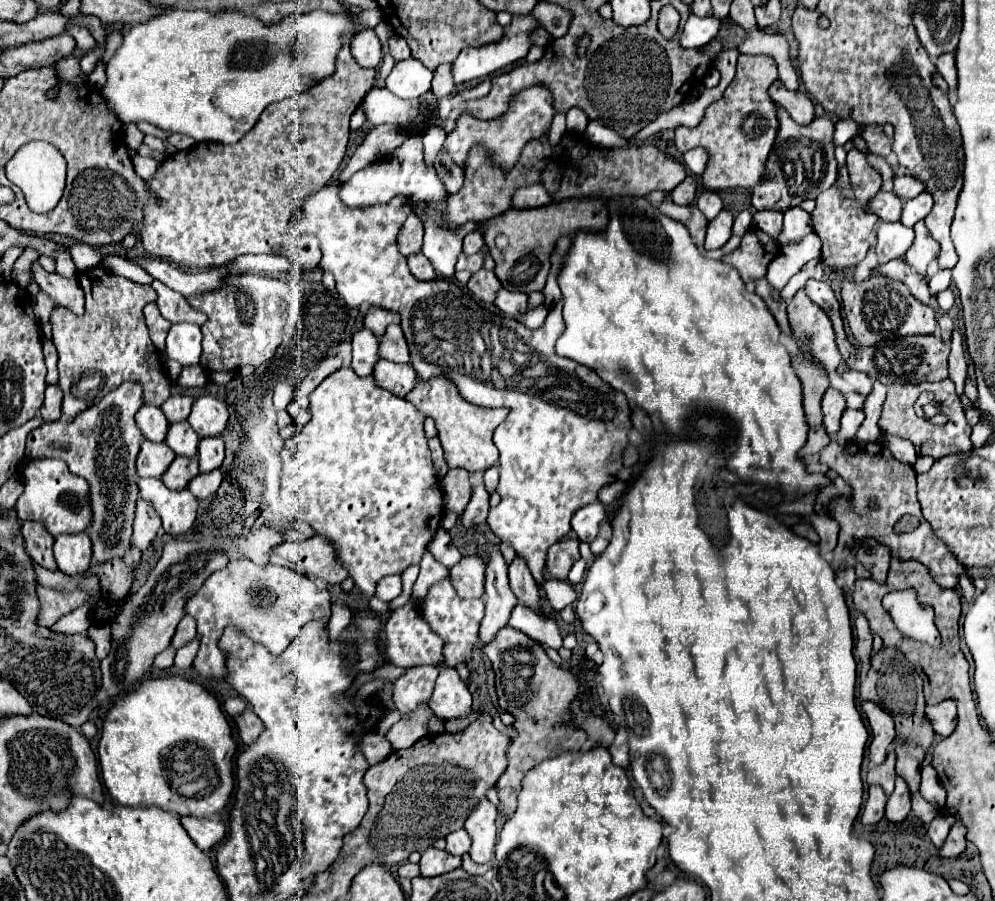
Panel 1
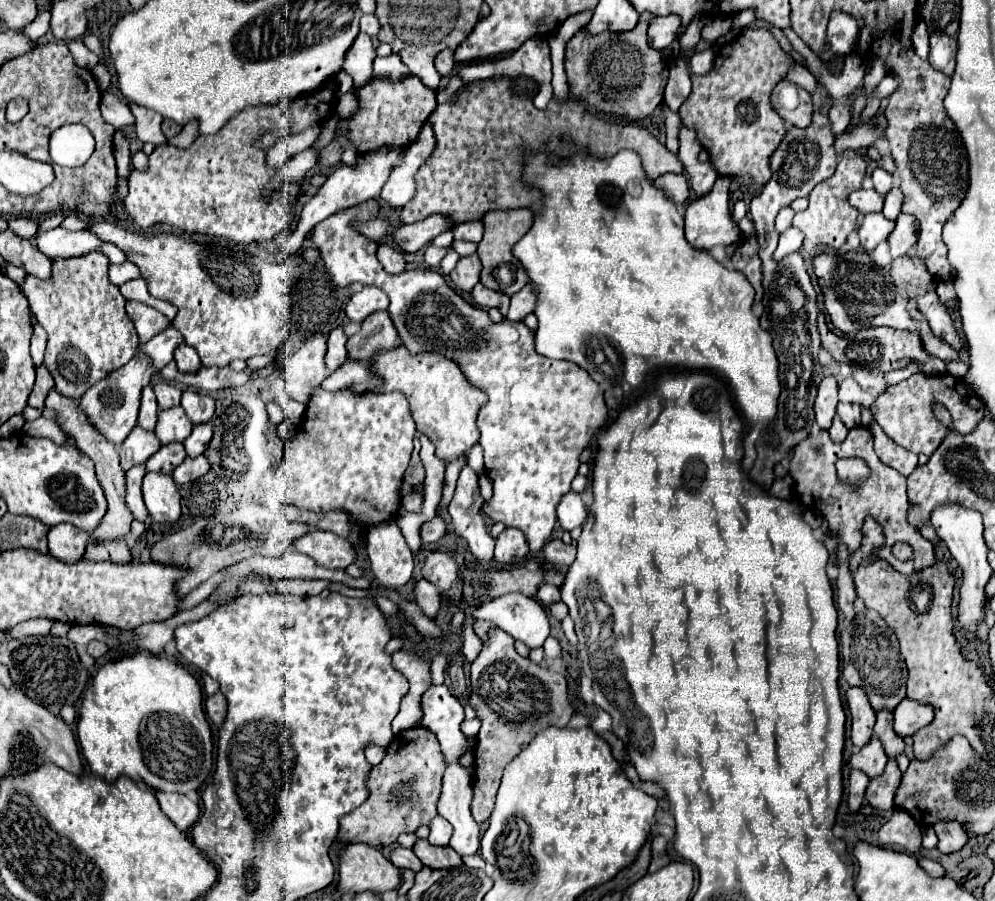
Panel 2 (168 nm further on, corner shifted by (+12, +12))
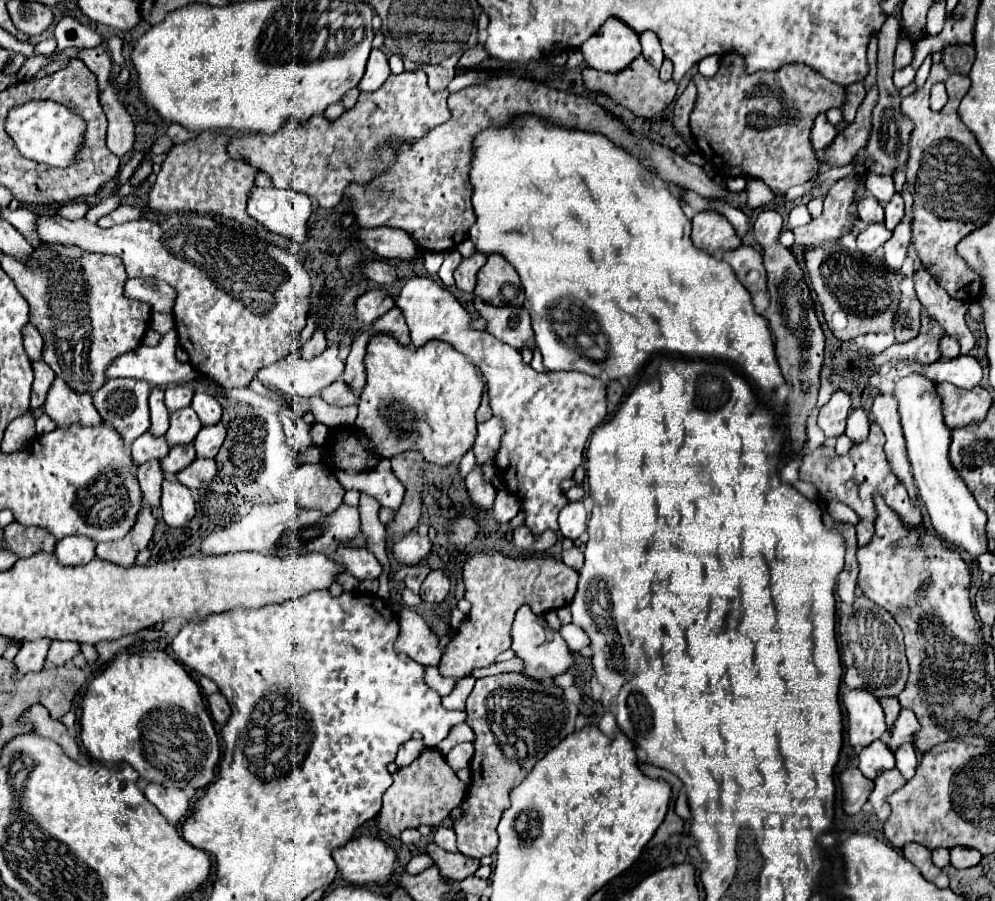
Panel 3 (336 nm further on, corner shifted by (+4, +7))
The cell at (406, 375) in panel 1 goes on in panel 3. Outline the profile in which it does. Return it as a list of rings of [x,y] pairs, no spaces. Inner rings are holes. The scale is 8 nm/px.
[[[334,381],[332,385],[328,385],[326,389],[320,391],[320,397],[334,407],[346,407],[346,405],[354,405],[358,401],[358,397],[348,389],[348,385],[344,381]]]

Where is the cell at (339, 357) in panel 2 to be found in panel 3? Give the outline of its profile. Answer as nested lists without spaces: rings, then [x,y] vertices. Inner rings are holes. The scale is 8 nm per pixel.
[[[330,345],[322,355],[314,357],[310,361],[306,361],[302,357],[296,357],[296,353],[290,353],[282,361],[260,369],[258,377],[260,377],[260,381],[264,385],[274,387],[276,391],[282,391],[282,393],[286,393],[286,395],[290,395],[294,399],[306,399],[306,397],[312,397],[314,393],[322,391],[330,383],[334,383],[342,375],[342,371],[344,371],[344,363],[338,359],[338,347]]]

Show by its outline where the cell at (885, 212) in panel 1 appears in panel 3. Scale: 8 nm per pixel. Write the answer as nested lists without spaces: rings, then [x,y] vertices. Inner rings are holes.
[[[864,197],[858,203],[858,219],[864,223],[882,223],[884,221],[884,209],[874,197]]]

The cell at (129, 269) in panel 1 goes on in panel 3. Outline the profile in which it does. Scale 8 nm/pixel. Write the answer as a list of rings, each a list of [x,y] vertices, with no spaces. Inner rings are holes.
[[[128,279],[126,295],[130,299],[148,303],[158,313],[168,313],[168,315],[172,315],[172,305],[176,301],[176,291],[168,283],[156,279]]]

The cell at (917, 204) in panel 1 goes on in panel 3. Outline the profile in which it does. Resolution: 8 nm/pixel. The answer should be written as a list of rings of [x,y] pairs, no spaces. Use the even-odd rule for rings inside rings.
[[[894,195],[888,203],[884,203],[884,225],[892,231],[904,217],[904,199],[902,195]]]

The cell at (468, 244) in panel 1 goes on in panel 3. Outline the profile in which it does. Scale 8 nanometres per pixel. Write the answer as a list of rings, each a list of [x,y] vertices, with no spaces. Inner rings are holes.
[[[526,115],[520,119],[512,119],[510,125],[504,129],[486,129],[480,131],[472,143],[472,163],[470,163],[470,187],[472,187],[472,207],[476,215],[476,223],[470,227],[468,239],[474,243],[476,251],[484,255],[504,255],[506,261],[516,269],[520,275],[526,299],[524,309],[530,313],[532,329],[536,333],[536,345],[544,357],[544,367],[550,371],[582,371],[592,377],[600,379],[620,379],[620,377],[634,377],[644,363],[654,353],[670,353],[670,355],[684,355],[686,359],[700,359],[706,355],[720,357],[732,361],[740,367],[740,371],[758,385],[764,393],[774,391],[778,385],[784,383],[780,373],[772,333],[768,329],[768,321],[754,313],[750,293],[742,287],[742,283],[732,275],[732,267],[728,263],[718,263],[710,253],[702,253],[692,245],[690,239],[690,221],[682,213],[680,201],[672,195],[668,187],[656,187],[652,171],[640,165],[636,157],[632,157],[622,147],[614,145],[606,135],[578,131],[548,123],[538,115]]]

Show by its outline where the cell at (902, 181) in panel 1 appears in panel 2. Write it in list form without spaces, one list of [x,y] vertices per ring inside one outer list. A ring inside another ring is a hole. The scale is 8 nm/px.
[[[876,168],[872,172],[872,180],[874,180],[874,190],[878,194],[882,194],[882,196],[888,194],[892,190],[892,186],[894,186],[894,176],[890,172],[886,172],[884,168]]]

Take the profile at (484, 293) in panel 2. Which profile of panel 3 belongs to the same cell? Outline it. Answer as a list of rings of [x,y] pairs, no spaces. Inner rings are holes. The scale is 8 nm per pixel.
[[[474,299],[474,307],[486,321],[486,333],[494,335],[506,345],[514,345],[516,351],[536,349],[530,315],[524,307],[492,307],[480,299]]]

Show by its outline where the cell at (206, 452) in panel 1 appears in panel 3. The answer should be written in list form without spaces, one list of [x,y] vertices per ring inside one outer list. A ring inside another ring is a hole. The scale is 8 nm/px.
[[[222,423],[210,425],[210,427],[202,427],[200,433],[196,435],[196,453],[198,457],[216,457],[222,443],[226,437],[226,427]]]

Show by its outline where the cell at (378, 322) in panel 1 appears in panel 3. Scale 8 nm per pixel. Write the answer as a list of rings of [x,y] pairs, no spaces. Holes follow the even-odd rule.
[[[370,289],[356,301],[356,313],[358,317],[362,317],[366,327],[370,327],[378,317],[382,317],[392,307],[394,307],[392,295],[382,289]]]

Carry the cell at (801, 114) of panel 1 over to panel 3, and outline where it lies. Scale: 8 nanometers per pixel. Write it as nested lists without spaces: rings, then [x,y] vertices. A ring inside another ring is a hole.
[[[818,115],[816,123],[812,127],[812,145],[816,151],[824,151],[828,149],[828,145],[832,145],[834,137],[836,137],[836,129],[832,123],[828,123],[826,115]]]

